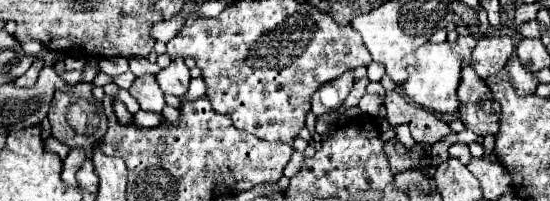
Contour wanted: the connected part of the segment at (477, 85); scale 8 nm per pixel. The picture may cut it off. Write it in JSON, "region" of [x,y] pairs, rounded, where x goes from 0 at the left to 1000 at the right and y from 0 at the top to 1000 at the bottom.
{"region":[[[855,318],[840,338],[840,418],[833,438],[833,488],[840,507],[833,567],[844,627],[869,677],[902,667],[909,607],[909,517],[898,498],[884,408],[862,358]]]}

